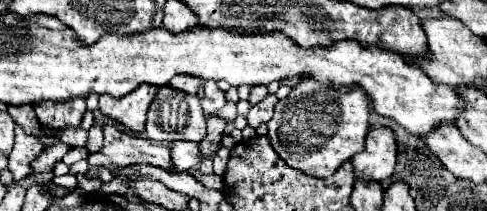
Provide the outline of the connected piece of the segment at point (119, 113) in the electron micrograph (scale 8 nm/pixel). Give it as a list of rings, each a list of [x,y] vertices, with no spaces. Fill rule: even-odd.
[[[139,86],[133,90],[133,94],[127,94],[125,98],[113,98],[113,96],[99,96],[99,110],[103,116],[109,116],[127,128],[131,128],[135,134],[141,134],[145,130],[145,116],[147,108],[157,94],[157,86]]]

